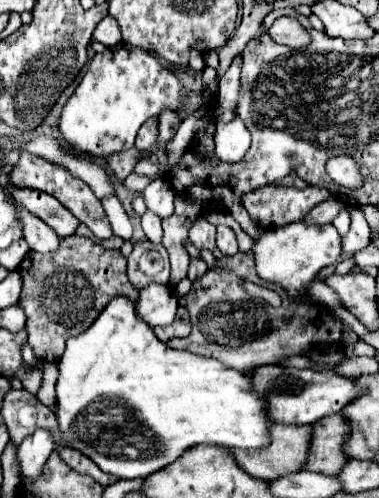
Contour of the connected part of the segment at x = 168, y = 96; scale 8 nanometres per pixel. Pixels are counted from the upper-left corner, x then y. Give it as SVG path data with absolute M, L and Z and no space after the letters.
M120 42L92 58L88 72L62 108L58 132L76 154L104 158L112 152L132 148L140 126L148 118L158 116L164 108L178 108L176 74L164 68L146 50Z

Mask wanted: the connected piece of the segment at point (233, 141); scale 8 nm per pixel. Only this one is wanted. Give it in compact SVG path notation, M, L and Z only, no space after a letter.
M240 118L228 124L218 122L214 142L216 142L216 154L220 160L238 162L244 158L244 154L250 148L250 132L246 130L244 122L240 122Z

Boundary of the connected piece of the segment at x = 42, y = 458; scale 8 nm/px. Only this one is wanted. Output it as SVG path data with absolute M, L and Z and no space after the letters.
M36 430L32 436L24 438L24 442L18 446L16 460L20 466L20 478L22 480L36 480L42 474L42 468L54 450L54 440L48 434L48 430Z

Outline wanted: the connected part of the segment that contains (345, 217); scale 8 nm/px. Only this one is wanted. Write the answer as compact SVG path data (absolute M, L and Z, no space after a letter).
M344 206L344 210L340 210L340 214L334 218L332 224L340 232L340 236L346 236L346 232L350 230L350 214L348 214L348 208L346 206Z

